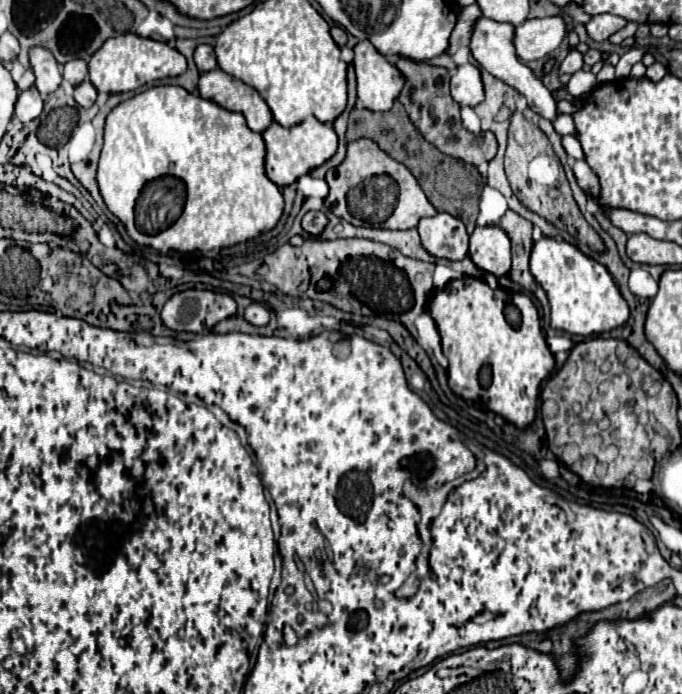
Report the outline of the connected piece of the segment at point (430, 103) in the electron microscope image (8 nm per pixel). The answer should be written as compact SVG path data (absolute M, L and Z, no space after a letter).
M399 59L395 65L405 77L405 87L399 93L399 103L405 107L409 119L421 131L421 135L425 135L425 139L429 139L429 143L433 143L441 153L451 155L451 157L461 159L471 165L481 165L495 157L497 139L493 133L491 133L491 137L489 137L489 133L473 135L463 127L459 105L451 97L451 77L445 67L437 67L437 65L429 65L429 63L415 63L411 59Z

